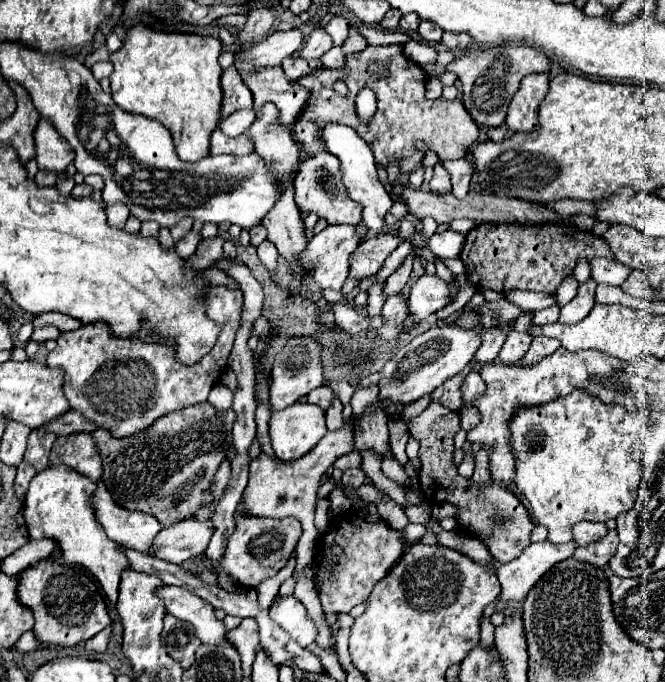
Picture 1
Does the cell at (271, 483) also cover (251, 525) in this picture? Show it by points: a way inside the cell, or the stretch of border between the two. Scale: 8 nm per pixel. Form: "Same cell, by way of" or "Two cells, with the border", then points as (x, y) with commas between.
Two cells, with the border (240, 509), (252, 516), (277, 519), (295, 517), (298, 519), (302, 527), (302, 535), (295, 550)

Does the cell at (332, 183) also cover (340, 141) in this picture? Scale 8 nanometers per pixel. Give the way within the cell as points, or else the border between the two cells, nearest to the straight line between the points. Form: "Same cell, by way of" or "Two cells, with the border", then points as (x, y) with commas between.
Two cells, with the border (327, 151), (340, 159), (341, 167), (343, 167), (343, 181), (348, 189), (348, 194), (352, 200), (360, 203), (363, 208), (362, 221)

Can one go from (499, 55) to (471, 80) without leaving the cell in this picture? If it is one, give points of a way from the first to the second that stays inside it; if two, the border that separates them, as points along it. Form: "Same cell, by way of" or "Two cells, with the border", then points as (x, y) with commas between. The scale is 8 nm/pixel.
Same cell, by way of (473, 75)

